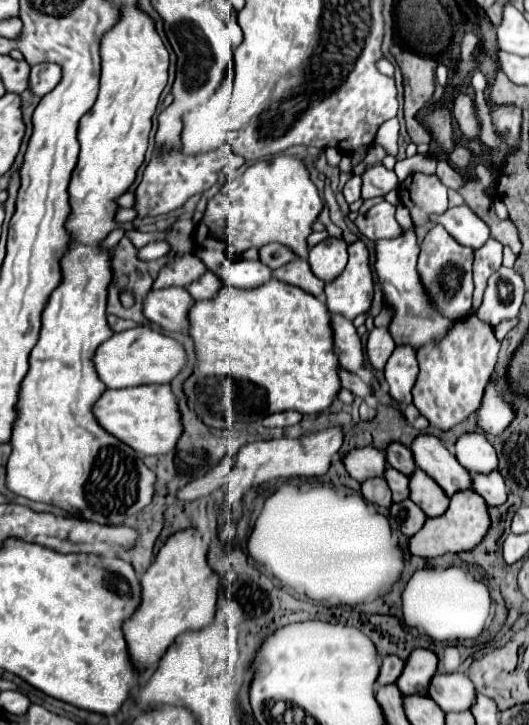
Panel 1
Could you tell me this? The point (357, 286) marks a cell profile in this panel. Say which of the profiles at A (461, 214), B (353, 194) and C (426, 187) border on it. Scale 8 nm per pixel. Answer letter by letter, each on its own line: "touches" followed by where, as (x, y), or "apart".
A: apart
B: apart
C: apart

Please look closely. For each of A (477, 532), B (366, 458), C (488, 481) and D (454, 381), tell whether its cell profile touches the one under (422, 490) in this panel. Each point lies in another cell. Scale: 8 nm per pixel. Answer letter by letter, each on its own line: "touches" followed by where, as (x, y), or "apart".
A: touches (443, 512)
B: apart
C: apart
D: apart

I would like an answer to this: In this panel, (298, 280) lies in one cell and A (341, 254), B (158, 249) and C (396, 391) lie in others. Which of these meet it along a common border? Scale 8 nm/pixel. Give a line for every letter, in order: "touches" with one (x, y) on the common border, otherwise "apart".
A: touches (313, 272)
B: apart
C: apart

